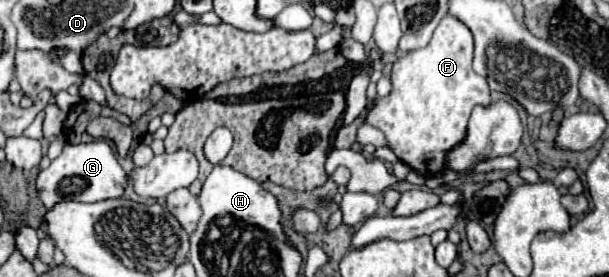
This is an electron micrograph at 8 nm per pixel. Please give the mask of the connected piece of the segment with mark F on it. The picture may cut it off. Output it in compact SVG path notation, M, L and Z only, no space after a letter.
M454 16L442 18L438 28L434 30L432 40L426 48L406 52L392 66L392 92L386 98L376 98L372 108L366 112L366 122L384 132L388 140L388 148L406 162L416 174L424 178L432 178L446 168L448 152L464 142L468 120L474 106L490 106L490 90L486 78L478 76L472 70L474 56L474 38L466 24L462 24Z

